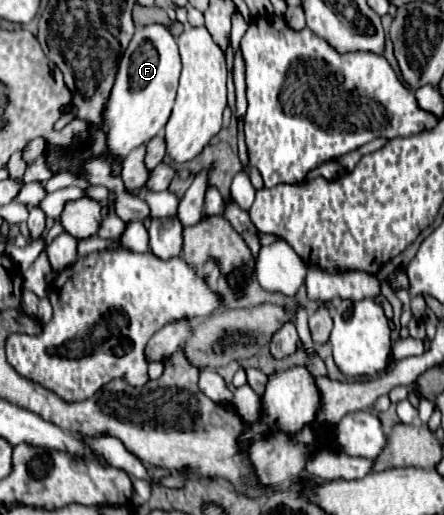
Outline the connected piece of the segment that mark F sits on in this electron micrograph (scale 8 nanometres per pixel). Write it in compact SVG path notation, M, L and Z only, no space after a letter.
M164 24L136 26L134 38L118 66L118 78L110 94L110 102L106 104L104 118L108 124L108 154L128 154L136 146L146 144L166 126L176 98L180 70L182 60L178 44L168 28Z

